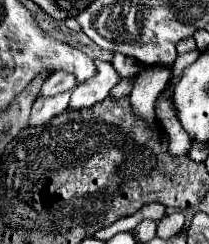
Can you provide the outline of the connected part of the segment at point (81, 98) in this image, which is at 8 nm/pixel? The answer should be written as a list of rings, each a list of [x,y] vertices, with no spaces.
[[[95,61],[95,65],[97,65],[97,75],[91,81],[81,83],[73,89],[71,103],[69,103],[71,111],[81,109],[81,107],[91,107],[91,105],[107,99],[111,89],[121,81],[119,73],[113,69],[111,63]]]

